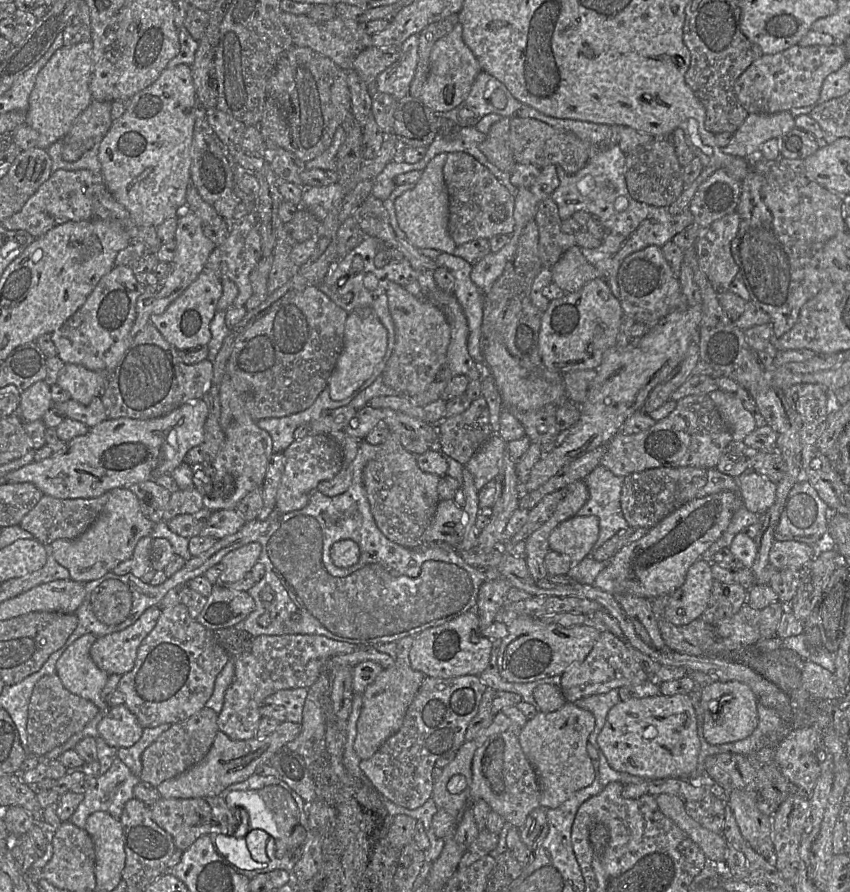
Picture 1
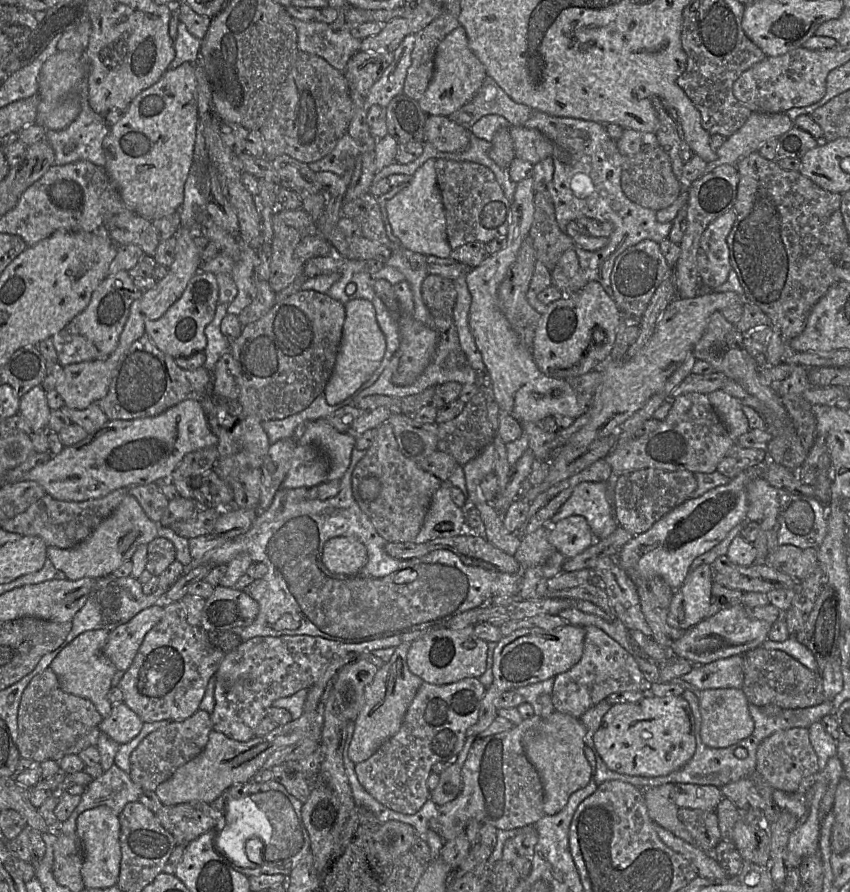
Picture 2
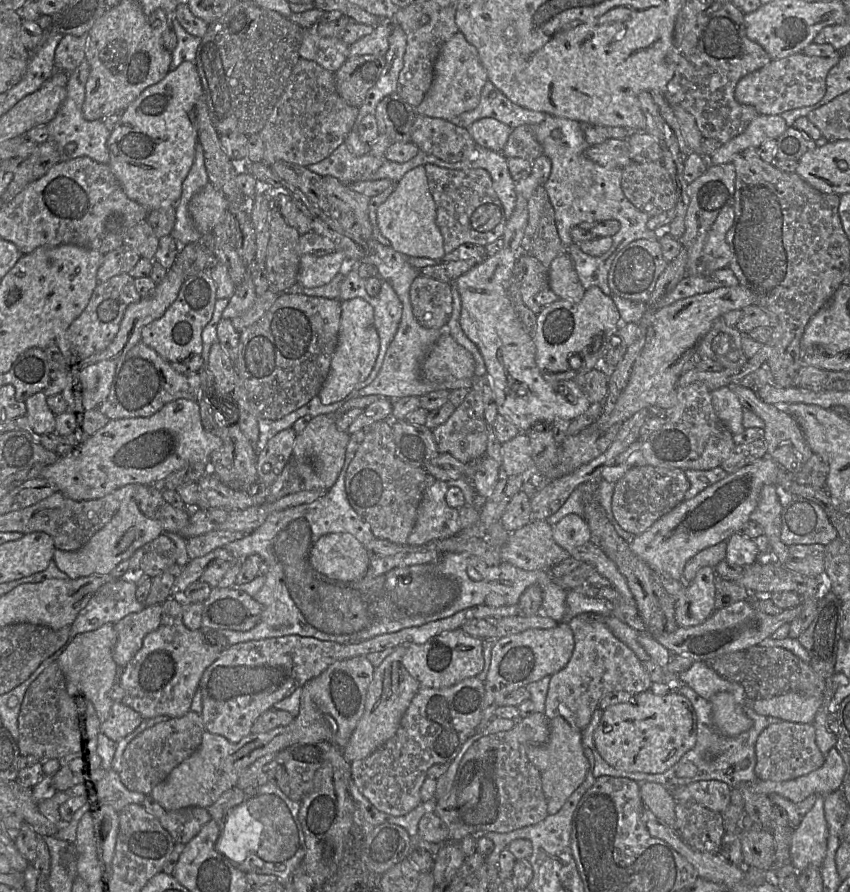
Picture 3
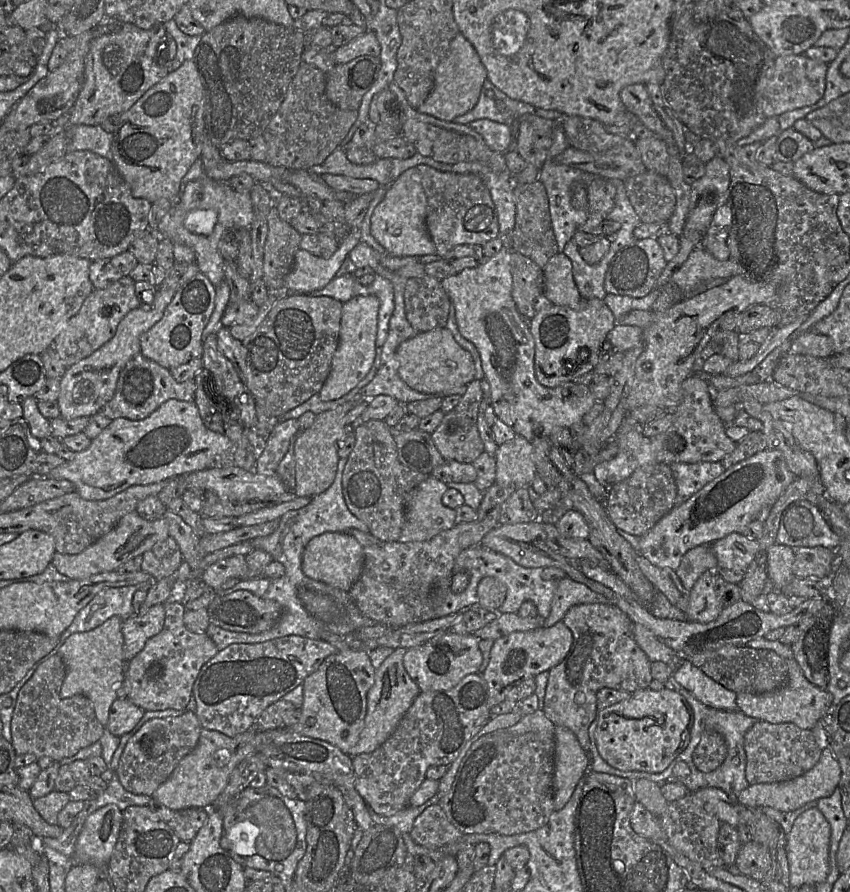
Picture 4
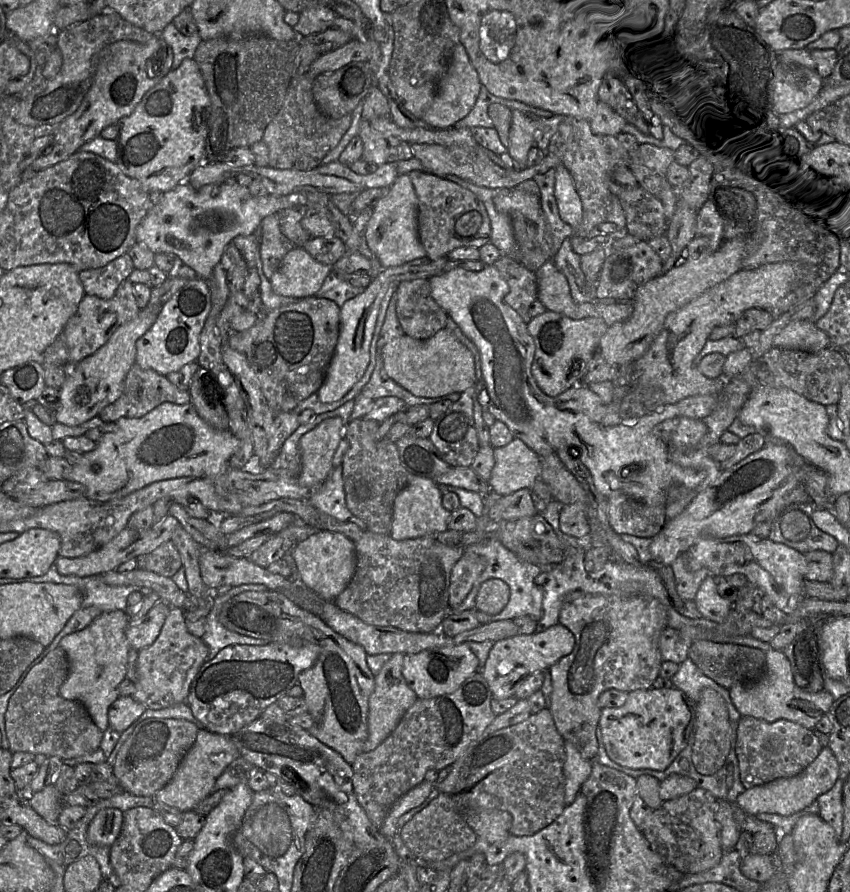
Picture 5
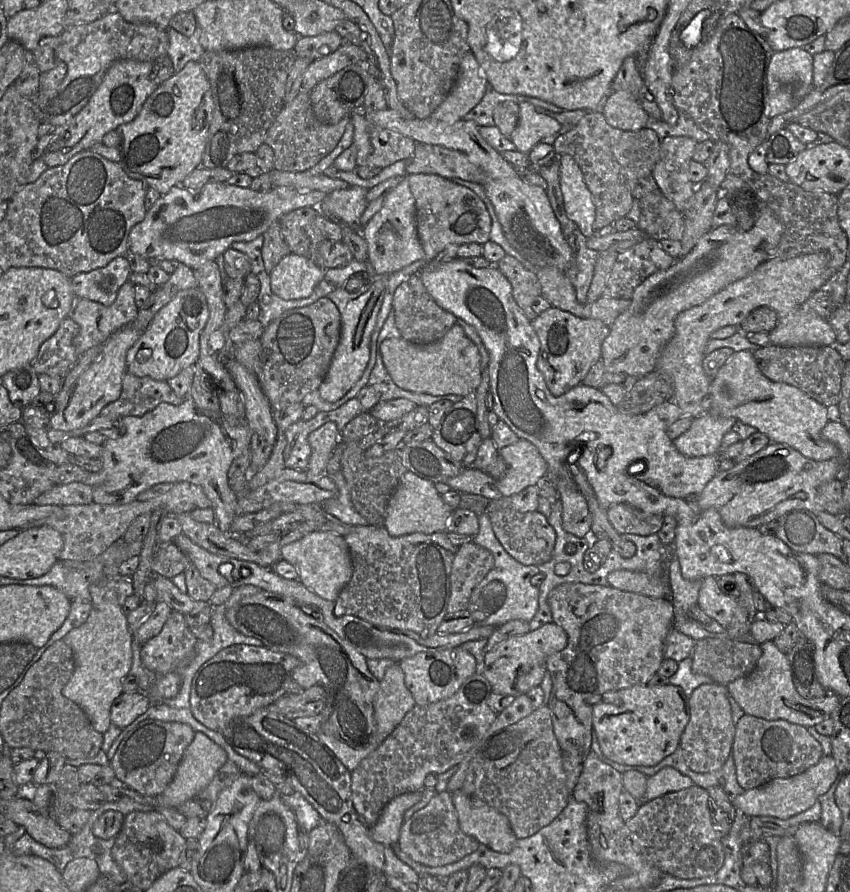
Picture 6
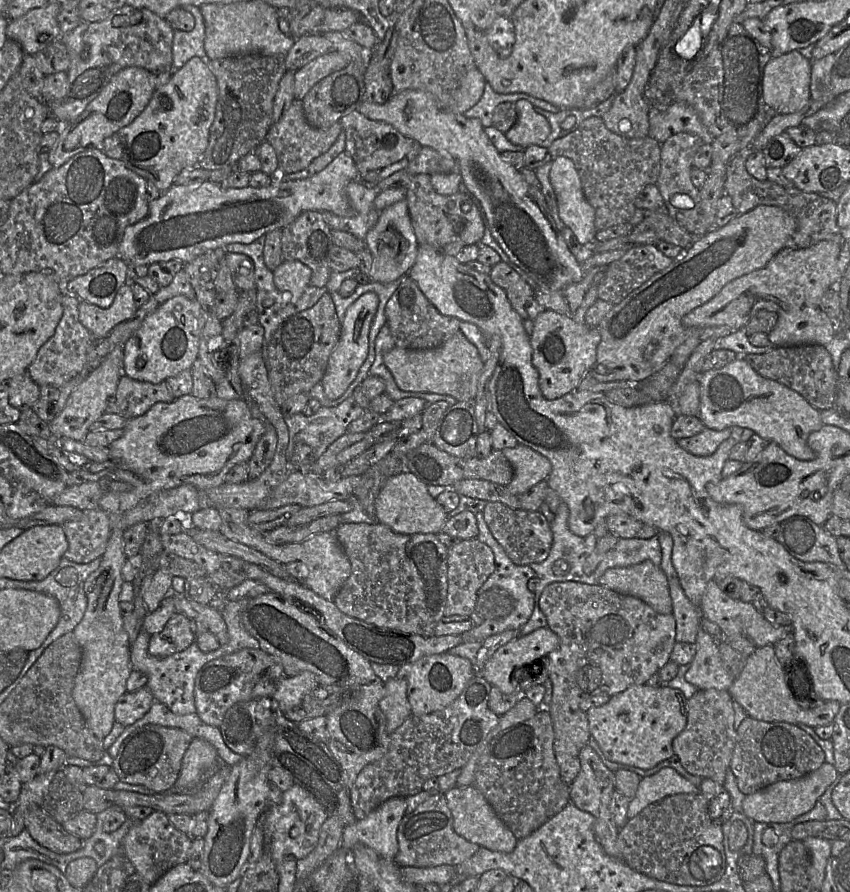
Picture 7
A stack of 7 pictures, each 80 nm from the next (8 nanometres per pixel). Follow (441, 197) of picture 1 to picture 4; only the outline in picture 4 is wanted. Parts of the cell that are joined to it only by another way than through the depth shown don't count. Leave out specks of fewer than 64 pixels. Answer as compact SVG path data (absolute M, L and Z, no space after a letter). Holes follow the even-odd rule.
M416 167L404 171L386 190L371 216L371 235L392 256L435 255L436 248L426 227L427 199Z

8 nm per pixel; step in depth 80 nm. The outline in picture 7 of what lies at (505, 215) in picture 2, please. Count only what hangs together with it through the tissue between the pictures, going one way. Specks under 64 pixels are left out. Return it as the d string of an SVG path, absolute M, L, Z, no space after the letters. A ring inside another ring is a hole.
M416 174L407 186L406 201L412 227L419 245L443 249L447 244L463 241L466 245L479 244L485 233L481 212L473 199L462 192L438 194L431 185L431 175Z

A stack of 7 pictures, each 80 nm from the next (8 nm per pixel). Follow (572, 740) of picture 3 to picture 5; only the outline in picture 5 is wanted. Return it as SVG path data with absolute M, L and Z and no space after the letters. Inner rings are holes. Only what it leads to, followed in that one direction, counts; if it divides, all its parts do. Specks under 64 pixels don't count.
M564 742L564 750L564 802L567 806L575 800L578 792L580 791L581 785L590 775L592 764L589 760L582 757L580 752L571 742Z

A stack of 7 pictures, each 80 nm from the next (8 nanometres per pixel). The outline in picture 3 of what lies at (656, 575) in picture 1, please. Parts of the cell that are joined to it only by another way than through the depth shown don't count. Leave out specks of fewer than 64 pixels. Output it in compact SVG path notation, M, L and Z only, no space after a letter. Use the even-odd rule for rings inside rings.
M766 453L764 457L753 463L727 474L726 477L709 485L695 497L683 500L656 520L645 532L635 536L629 543L631 551L657 574L667 575L675 580L682 580L685 564L690 558L705 548L718 544L723 540L728 540L732 534L741 532L742 527L750 520L751 513L757 507L762 487L764 485L776 485L780 468L781 466Z

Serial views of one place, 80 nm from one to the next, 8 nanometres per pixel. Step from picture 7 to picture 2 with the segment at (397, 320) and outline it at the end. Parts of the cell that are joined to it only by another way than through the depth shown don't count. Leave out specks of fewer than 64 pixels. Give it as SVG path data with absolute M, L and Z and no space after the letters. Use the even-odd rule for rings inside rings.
M427 275L421 286L422 298L431 314L453 316L457 292L453 280Z

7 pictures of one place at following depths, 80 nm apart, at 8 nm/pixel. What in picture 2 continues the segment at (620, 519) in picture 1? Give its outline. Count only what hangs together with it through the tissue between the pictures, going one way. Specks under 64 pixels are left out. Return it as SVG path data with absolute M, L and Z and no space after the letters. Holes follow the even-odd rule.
M615 477L602 482L579 483L570 498L551 518L550 526L572 515L583 516L596 540L610 536L619 524L614 514Z

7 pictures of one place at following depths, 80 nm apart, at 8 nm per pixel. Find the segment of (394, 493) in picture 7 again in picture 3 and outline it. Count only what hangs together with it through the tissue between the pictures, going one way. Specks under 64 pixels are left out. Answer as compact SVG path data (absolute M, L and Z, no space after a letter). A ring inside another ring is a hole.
M436 480L425 490L415 526L406 542L408 545L422 546L461 531L458 509L448 506L445 500L448 489L447 482Z

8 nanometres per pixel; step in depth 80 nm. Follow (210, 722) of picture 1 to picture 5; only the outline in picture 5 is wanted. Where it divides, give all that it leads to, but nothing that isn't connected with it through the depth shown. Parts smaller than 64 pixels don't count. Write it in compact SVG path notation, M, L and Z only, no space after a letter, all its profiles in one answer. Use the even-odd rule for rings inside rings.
M150 718L137 724L112 766L121 788L134 796L153 797L172 779L180 762L195 743L198 731L194 723L185 719Z

